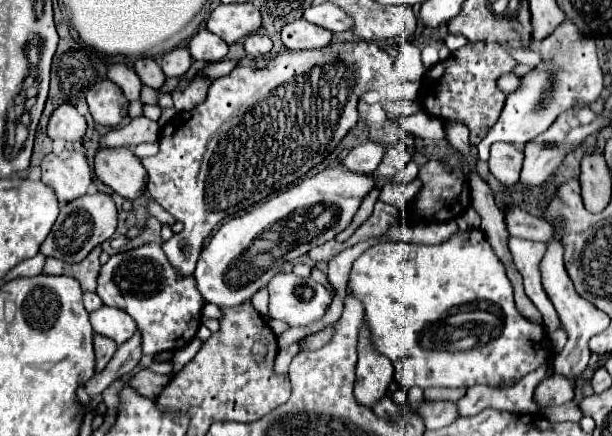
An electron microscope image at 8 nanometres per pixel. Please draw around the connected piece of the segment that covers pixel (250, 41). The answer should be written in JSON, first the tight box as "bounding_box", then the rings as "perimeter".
{"bounding_box":[244,34,272,58],"perimeter":[[[250,34],[244,42],[244,48],[246,48],[246,54],[252,56],[252,58],[258,58],[258,56],[266,56],[270,50],[272,50],[272,40],[266,36],[266,34]]]}

